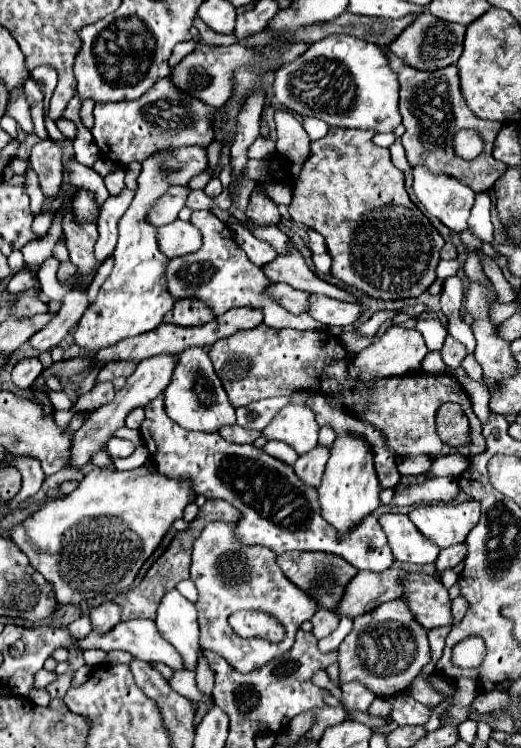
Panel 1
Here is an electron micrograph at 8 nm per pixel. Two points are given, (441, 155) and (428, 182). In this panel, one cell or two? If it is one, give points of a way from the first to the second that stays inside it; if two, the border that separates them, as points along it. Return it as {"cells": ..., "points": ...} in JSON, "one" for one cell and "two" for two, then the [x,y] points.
{"cells":"two","points":[[413,166],[424,164],[427,165],[427,168],[431,169],[431,172],[447,173],[447,176],[455,177],[455,180],[470,186],[477,194]]}

